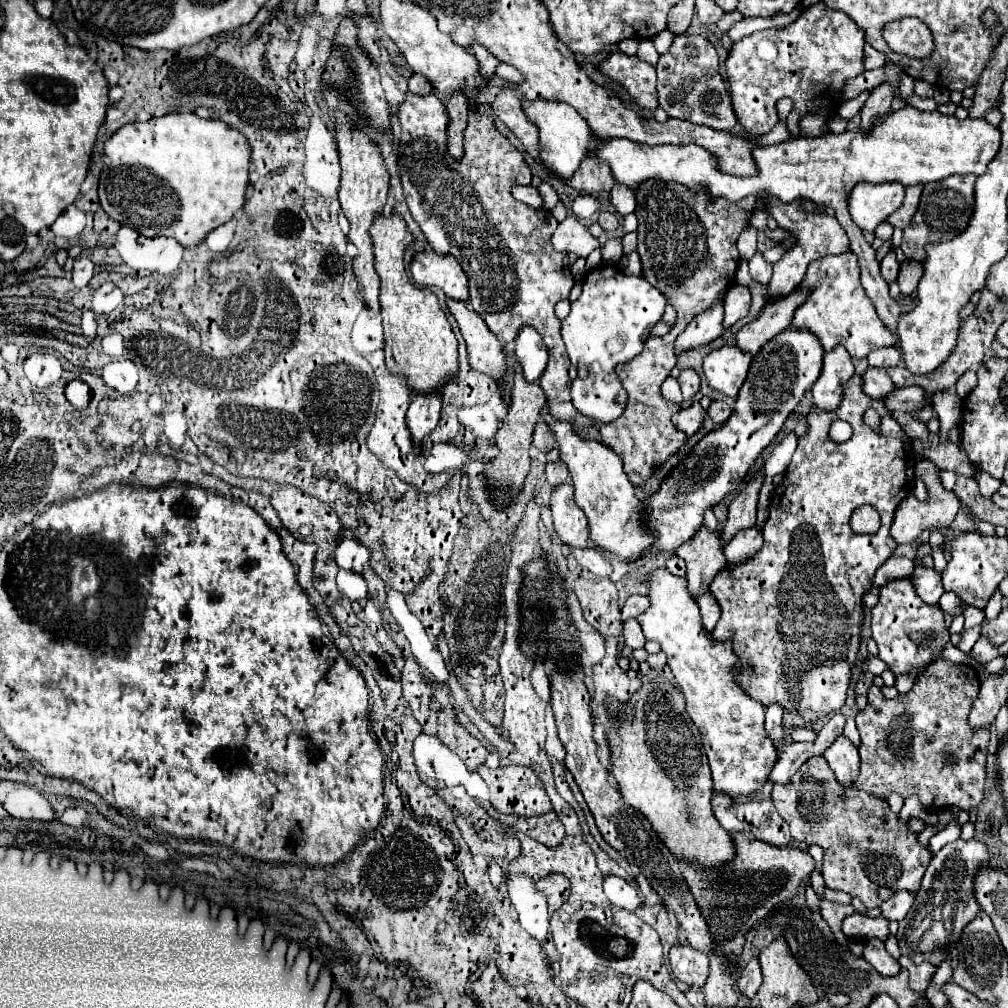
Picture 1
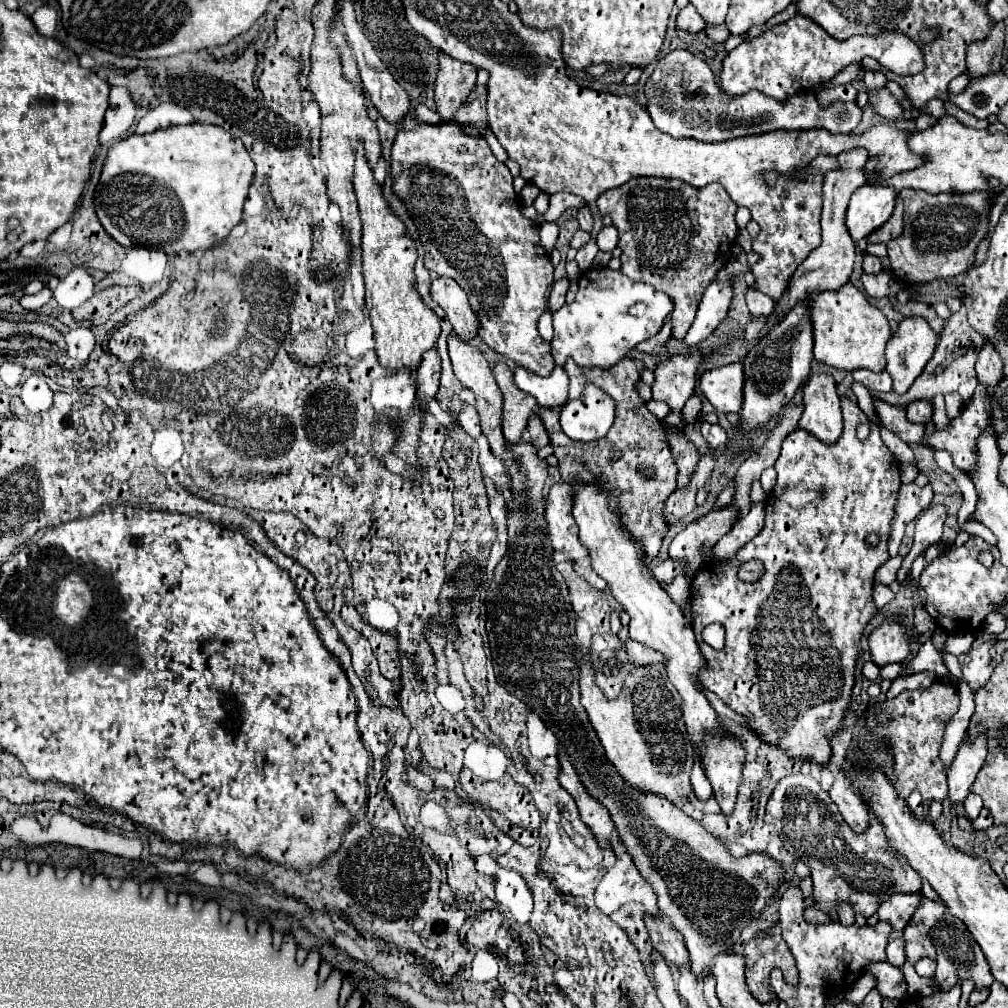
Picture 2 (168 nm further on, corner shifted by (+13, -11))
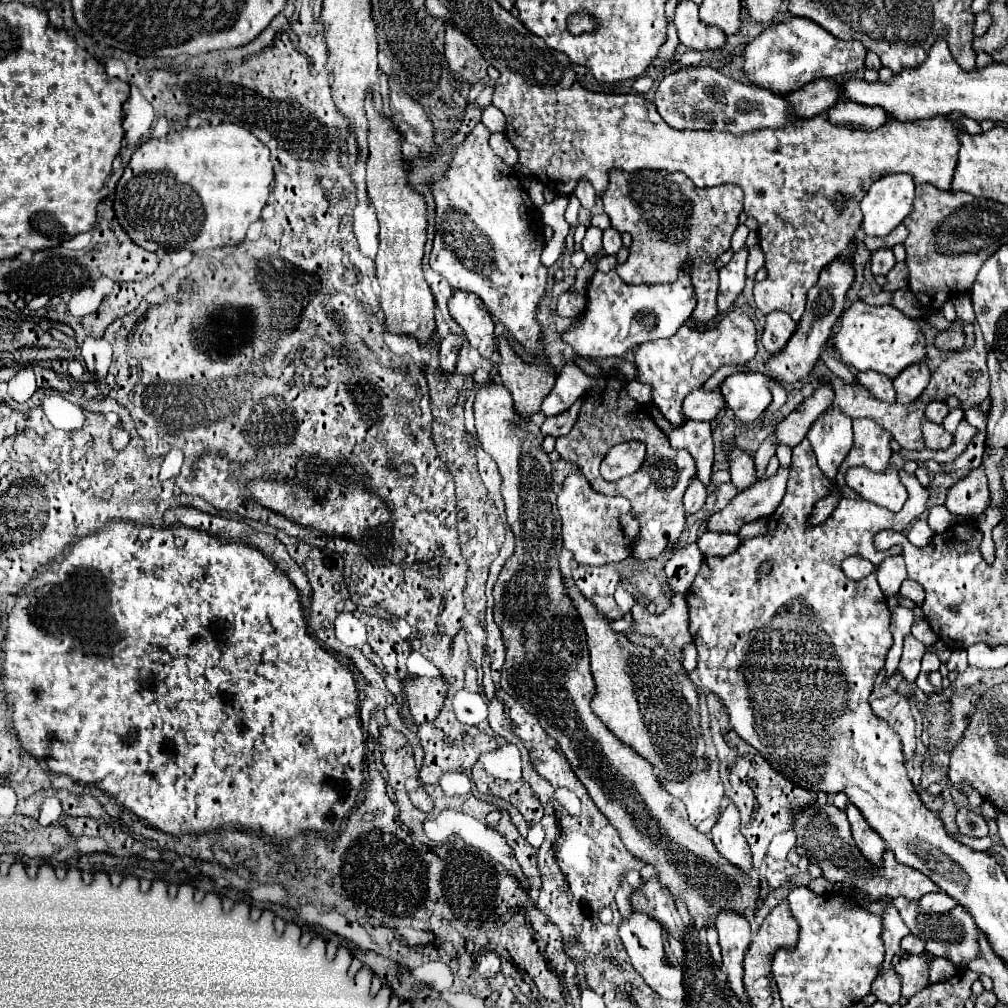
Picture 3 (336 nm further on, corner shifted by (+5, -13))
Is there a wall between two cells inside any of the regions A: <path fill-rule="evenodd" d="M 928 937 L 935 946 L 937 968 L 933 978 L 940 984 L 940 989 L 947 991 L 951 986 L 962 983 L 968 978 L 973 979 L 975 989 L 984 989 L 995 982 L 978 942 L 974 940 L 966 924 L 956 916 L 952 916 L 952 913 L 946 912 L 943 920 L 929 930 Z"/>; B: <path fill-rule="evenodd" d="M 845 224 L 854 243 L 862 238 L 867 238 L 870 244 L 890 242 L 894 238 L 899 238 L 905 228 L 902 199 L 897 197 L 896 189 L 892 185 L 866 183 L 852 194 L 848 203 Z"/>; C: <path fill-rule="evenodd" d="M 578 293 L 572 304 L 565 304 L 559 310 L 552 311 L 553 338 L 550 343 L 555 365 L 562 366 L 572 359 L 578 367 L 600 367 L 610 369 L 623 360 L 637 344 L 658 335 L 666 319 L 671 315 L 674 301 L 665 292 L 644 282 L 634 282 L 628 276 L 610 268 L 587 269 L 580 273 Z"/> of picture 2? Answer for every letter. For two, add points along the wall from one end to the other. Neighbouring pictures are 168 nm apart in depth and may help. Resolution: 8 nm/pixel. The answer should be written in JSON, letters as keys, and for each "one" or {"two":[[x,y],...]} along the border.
{"A":"one","B":{"two":[[898,198],[894,203],[892,214],[889,218],[866,237]]},"C":"one"}

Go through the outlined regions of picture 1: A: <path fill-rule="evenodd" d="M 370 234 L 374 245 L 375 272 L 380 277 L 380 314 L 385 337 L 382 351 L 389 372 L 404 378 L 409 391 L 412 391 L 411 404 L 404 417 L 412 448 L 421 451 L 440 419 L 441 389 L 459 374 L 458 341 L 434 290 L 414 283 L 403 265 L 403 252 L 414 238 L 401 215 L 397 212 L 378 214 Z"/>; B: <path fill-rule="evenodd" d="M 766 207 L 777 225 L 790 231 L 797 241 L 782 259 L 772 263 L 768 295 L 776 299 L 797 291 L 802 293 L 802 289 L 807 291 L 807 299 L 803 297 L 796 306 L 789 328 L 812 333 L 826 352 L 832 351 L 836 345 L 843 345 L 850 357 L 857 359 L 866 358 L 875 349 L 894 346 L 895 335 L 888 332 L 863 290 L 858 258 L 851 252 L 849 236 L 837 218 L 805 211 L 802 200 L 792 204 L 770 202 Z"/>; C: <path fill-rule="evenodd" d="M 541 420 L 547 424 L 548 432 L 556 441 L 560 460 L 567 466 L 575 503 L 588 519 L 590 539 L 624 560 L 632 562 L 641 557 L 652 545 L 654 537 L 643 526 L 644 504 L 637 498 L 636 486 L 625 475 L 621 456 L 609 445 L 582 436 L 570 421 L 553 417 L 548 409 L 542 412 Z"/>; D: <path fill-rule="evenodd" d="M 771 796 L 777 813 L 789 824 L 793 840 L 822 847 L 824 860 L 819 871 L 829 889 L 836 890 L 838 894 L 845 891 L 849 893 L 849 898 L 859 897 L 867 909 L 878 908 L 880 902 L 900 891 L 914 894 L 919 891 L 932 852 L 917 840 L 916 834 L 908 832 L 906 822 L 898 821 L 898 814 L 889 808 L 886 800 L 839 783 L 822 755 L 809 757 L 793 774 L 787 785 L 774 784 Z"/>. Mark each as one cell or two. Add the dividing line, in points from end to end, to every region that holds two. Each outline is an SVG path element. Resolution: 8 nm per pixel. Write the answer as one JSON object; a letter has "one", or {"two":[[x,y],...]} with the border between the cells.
{"A":{"two":[[440,392],[432,391],[430,393],[412,394]]},"B":{"two":[[850,250],[813,260],[806,267],[804,277],[797,285],[798,290]]},"C":"one","D":"one"}

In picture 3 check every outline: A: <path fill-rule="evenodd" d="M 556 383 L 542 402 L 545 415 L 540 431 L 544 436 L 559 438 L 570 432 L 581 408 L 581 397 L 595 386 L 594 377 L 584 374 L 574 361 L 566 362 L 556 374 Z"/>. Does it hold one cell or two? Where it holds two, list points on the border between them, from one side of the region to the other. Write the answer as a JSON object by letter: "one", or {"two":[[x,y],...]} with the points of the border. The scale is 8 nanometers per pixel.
{"A":{"two":[[580,399],[578,398],[559,413],[545,416]]}}

